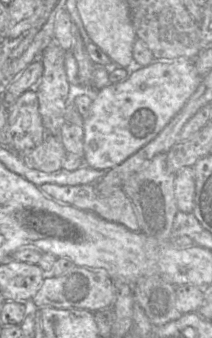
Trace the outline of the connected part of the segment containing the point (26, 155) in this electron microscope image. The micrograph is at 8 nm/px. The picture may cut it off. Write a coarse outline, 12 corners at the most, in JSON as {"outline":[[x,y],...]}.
{"outline":[[60,135],[18,154],[29,168],[53,173],[66,153]]}

